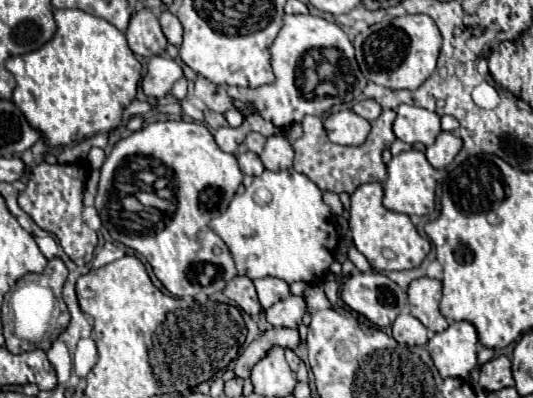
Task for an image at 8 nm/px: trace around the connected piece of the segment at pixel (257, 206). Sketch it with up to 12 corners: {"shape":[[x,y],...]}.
{"shape":[[263,171],[209,227],[249,279],[323,283],[339,245],[321,189]]}

